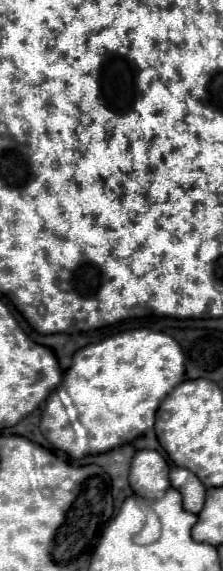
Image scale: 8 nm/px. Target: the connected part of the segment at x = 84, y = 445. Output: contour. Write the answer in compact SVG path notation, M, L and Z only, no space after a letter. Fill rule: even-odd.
M149 328L127 330L77 350L60 386L47 398L41 416L43 436L73 460L135 440L153 428L161 400L185 378L183 362L181 346Z

